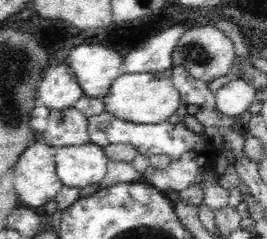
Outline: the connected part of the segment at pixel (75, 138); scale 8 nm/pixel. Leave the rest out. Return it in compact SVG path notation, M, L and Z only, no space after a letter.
M73 107L62 110L50 109L44 126L45 131L38 137L54 148L91 142L87 115Z

